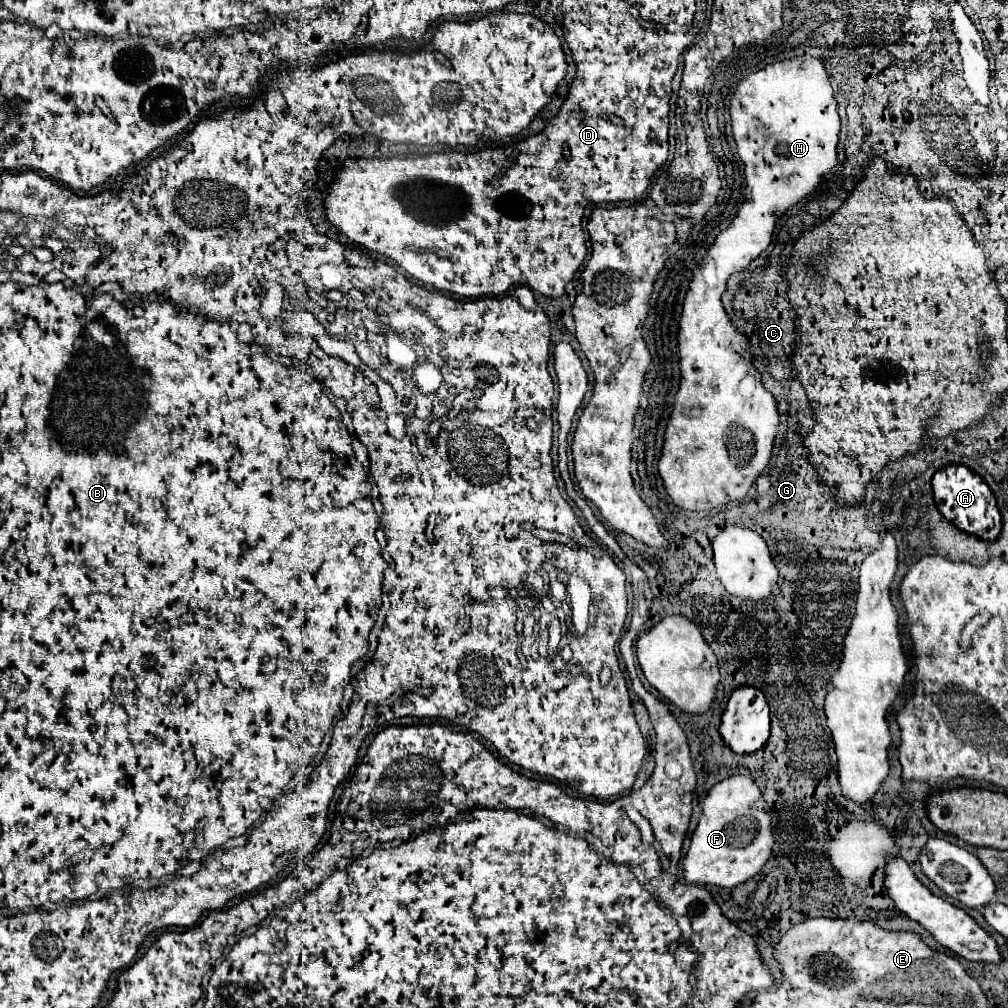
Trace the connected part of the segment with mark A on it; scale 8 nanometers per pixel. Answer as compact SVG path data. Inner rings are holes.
M947 465L933 477L933 497L939 513L957 529L977 535L985 541L995 541L1001 533L1001 513L987 483L963 465Z

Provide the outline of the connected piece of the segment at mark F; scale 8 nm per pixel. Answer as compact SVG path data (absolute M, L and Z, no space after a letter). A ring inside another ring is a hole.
M731 775L713 785L703 801L703 815L691 835L689 851L681 863L683 879L693 885L735 887L761 871L771 857L771 813L761 811L755 803L761 791L751 777Z

